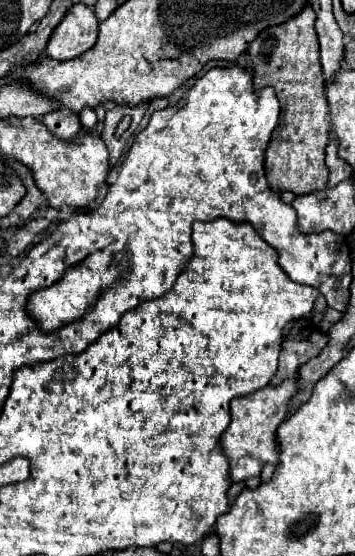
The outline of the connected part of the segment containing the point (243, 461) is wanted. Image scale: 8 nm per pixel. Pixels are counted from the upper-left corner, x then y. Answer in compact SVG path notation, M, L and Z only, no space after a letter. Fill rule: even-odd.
M293 376L283 380L283 384L267 384L265 388L251 392L247 396L239 396L231 402L231 424L221 436L221 446L231 462L231 482L241 482L251 476L257 476L267 462L277 462L275 430L287 418L291 400L297 392L297 376Z

